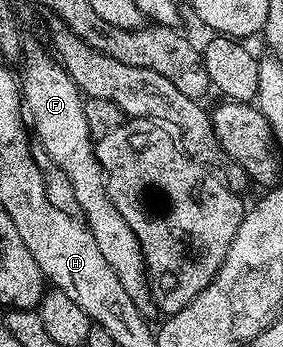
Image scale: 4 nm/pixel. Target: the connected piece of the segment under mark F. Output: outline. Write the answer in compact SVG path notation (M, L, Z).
M29 50L24 54L26 71L20 74L20 89L37 145L39 142L46 153L45 157L67 174L76 201L82 209L84 224L92 232L104 260L108 260L112 272L116 272L116 280L120 280L132 304L136 304L143 316L150 316L150 313L155 313L156 307L150 295L150 278L146 275L144 252L140 248L140 240L136 240L136 232L128 228L124 216L120 216L116 204L112 204L110 199L106 173L98 162L96 142L90 135L85 119L84 95L53 53Z

